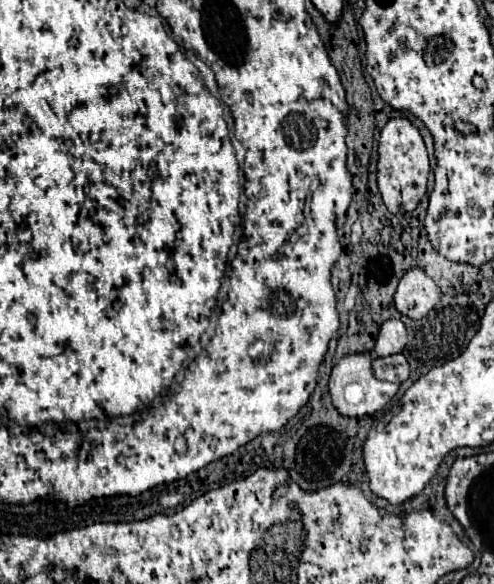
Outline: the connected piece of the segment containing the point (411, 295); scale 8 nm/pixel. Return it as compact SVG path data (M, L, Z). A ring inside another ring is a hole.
M422 268L408 270L399 280L395 292L395 308L399 314L421 320L435 308L441 298L441 290Z

